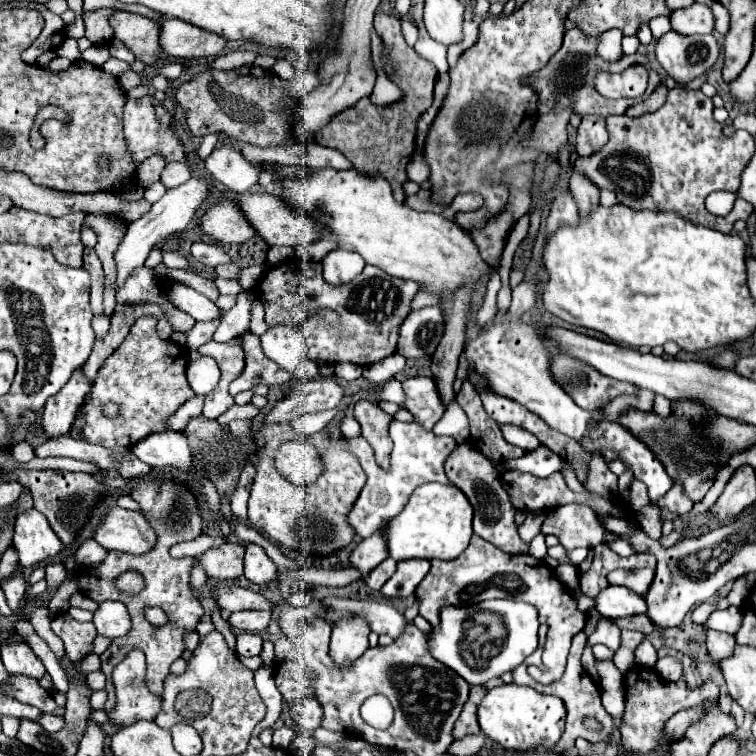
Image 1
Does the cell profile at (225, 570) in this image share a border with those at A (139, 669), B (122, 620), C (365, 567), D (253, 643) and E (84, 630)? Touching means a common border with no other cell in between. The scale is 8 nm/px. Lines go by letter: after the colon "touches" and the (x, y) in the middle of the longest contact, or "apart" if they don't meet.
A: apart
B: apart
C: apart
D: apart
E: apart

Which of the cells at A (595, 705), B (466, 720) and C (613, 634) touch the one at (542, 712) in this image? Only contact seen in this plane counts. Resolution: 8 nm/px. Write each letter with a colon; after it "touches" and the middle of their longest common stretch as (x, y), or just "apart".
A: touches (555, 696)
B: touches (476, 712)
C: apart

